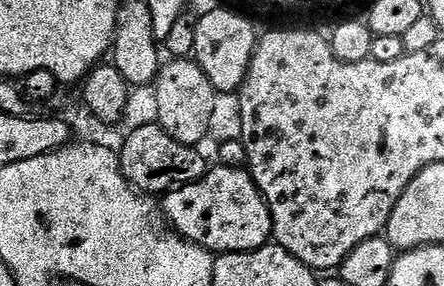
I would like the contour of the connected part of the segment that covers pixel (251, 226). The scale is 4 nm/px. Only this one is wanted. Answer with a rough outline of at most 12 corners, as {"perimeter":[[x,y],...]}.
{"perimeter":[[214,165],[160,210],[211,253],[267,246],[274,222],[249,170]]}

